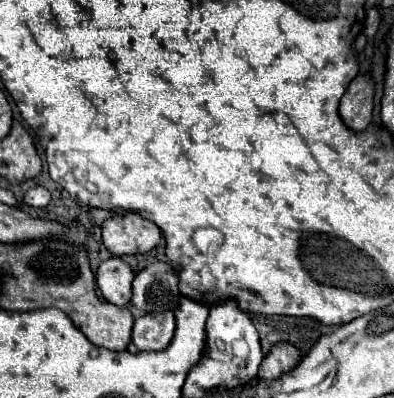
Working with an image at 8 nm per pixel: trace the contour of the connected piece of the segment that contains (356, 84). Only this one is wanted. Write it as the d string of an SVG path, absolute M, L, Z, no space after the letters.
M355 77L339 105L341 121L355 133L367 129L373 111L373 83L369 77Z

